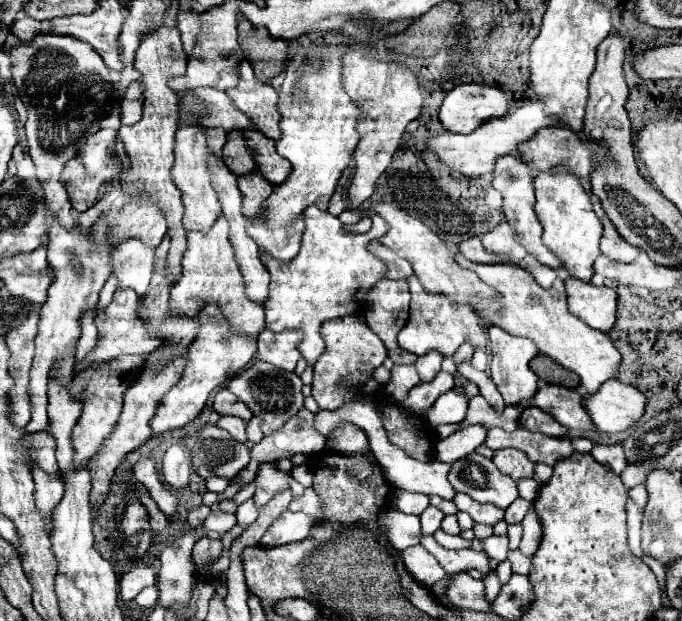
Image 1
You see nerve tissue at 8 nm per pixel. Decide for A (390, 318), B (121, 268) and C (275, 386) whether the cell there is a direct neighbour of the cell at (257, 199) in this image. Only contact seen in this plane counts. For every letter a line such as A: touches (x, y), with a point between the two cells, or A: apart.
A: apart
B: apart
C: apart

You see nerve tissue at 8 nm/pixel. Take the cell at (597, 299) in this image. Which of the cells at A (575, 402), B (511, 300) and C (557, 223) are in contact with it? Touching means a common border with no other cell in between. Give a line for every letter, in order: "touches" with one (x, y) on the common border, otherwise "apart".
A: apart
B: touches (578, 316)
C: touches (576, 278)

